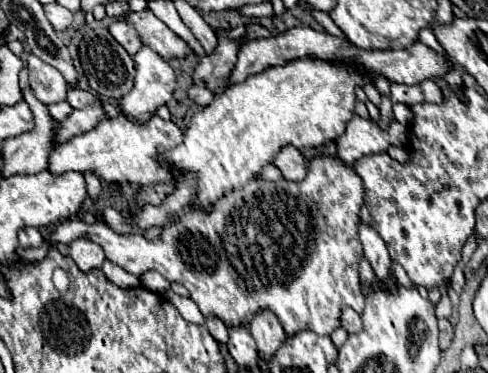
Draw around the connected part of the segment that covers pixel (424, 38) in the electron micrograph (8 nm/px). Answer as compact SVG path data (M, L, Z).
M425 28L425 30L421 30L421 34L419 34L419 42L421 44L425 44L425 46L429 46L429 48L433 48L435 52L443 52L441 50L441 44L437 42L437 38L433 36L433 32L431 32L431 28Z

